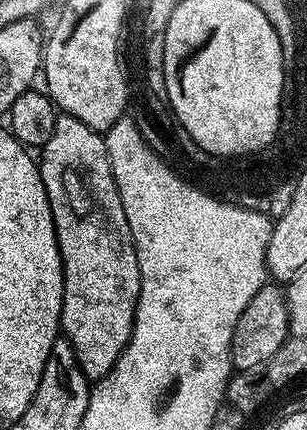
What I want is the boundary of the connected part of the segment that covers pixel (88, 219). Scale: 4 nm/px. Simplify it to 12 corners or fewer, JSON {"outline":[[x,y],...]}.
{"outline":[[59,115],[40,172],[59,326],[87,380],[130,341],[142,282],[103,134]]}

